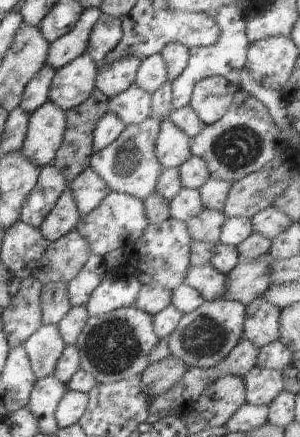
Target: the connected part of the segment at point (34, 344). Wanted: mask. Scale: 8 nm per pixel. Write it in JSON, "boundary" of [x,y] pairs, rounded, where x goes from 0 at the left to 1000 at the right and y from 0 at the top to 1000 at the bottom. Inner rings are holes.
{"boundary":[[[140,744],[77,787],[117,865],[140,870],[180,856],[220,789],[190,746]]]}

